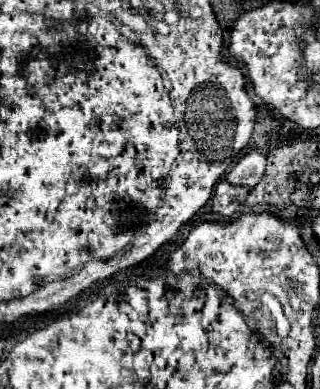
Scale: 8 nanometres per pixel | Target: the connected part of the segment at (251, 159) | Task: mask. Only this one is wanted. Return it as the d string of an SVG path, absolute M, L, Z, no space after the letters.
M252 150L240 162L226 174L226 182L232 186L244 186L244 188L254 188L266 168L266 156Z

